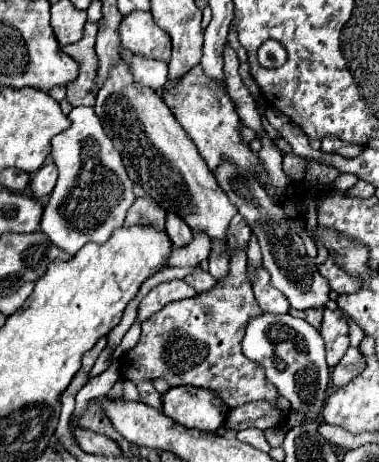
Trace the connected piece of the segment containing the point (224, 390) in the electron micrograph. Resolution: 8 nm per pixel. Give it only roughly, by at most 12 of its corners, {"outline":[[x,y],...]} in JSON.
{"outline":[[230,222],[230,278],[166,304],[120,358],[232,404],[290,402],[242,354],[262,314],[246,278],[250,226]]}

